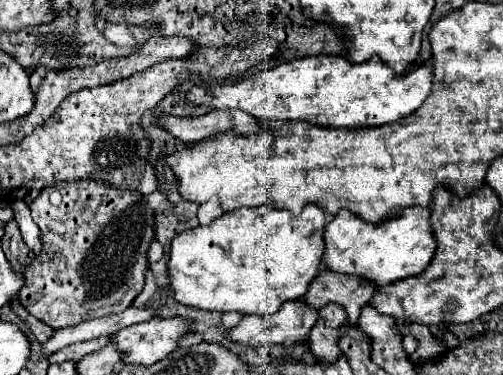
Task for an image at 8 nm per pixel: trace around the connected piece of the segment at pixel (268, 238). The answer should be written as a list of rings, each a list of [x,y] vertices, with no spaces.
[[[305,205],[299,215],[293,215],[287,209],[265,207],[245,207],[223,213],[213,223],[189,229],[171,241],[167,271],[173,299],[181,305],[197,307],[203,311],[235,311],[263,317],[273,315],[287,301],[303,301],[309,283],[319,273],[319,263],[323,257],[323,229],[325,213],[317,205]]]

